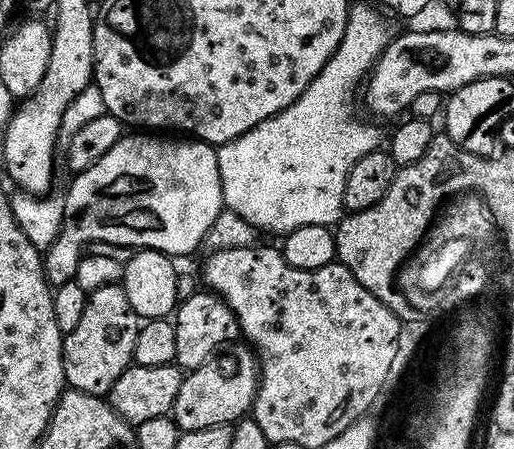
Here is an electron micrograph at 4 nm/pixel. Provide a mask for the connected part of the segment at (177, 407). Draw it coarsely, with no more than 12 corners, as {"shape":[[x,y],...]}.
{"shape":[[231,344],[189,370],[169,416],[181,432],[233,426],[260,366]]}

